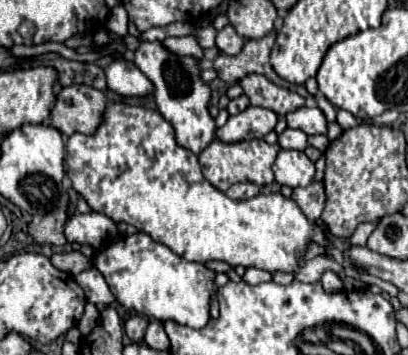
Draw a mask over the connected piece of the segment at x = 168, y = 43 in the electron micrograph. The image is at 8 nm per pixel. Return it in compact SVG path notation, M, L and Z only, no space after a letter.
M187 35L187 37L167 37L161 43L163 43L163 47L167 51L173 51L175 55L193 55L197 61L203 59L203 49L199 47L199 43L195 41L193 35Z

